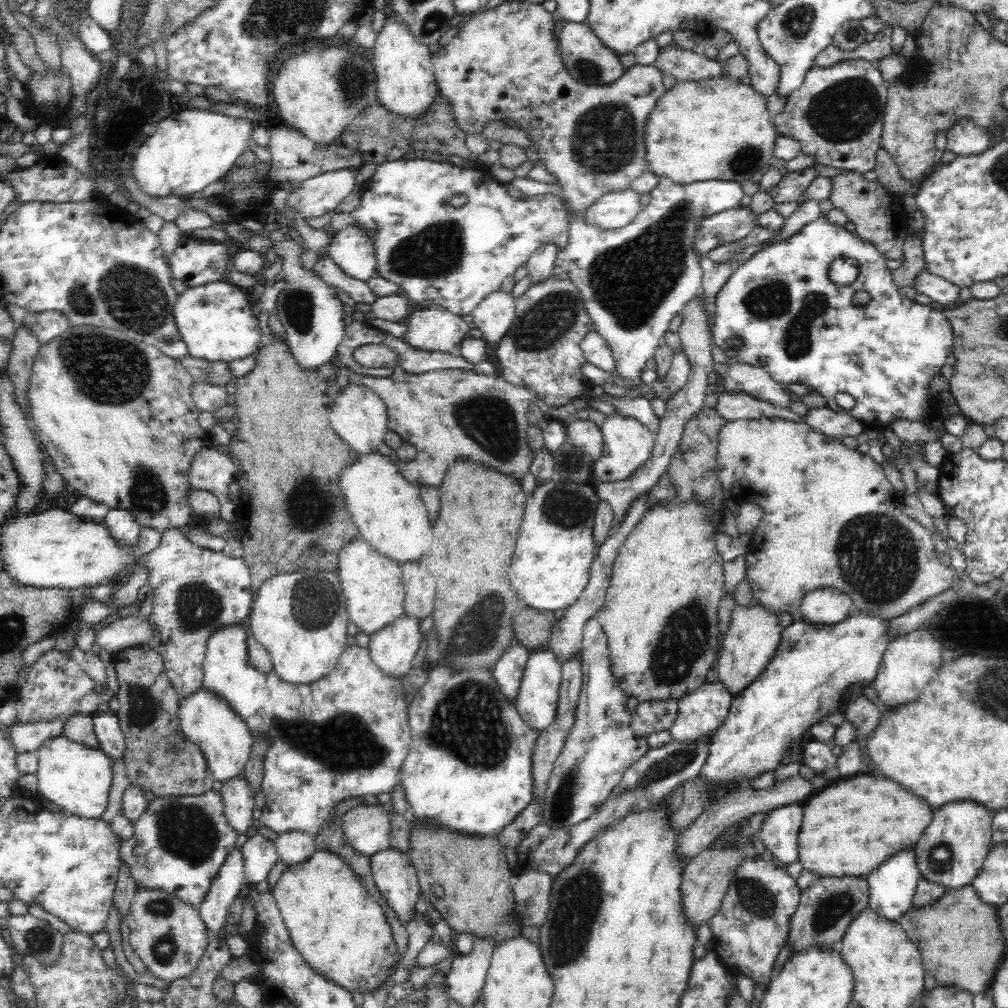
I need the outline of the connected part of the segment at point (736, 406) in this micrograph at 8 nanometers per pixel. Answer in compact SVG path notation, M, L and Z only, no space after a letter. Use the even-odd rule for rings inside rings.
M722 392L714 408L719 416L726 421L778 417L792 422L804 422L803 416L792 412L790 409L774 407L770 403L746 393Z

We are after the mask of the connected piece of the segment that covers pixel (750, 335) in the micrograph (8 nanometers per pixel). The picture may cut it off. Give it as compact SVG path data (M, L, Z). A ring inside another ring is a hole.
M822 214L816 220L812 220L812 222L802 226L790 238L768 245L756 252L730 275L727 282L717 293L715 300L715 319L711 328L712 343L720 346L728 358L736 359L740 363L762 367L766 373L770 374L776 382L781 383L783 386L788 384L806 384L811 386L812 390L817 391L826 398L828 407L839 413L847 412L868 427L882 431L882 426L888 426L894 420L902 420L904 418L904 420L922 421L926 414L934 417L938 416L938 412L940 412L940 406L936 404L936 396L928 395L928 392L930 392L930 380L940 373L940 368L946 364L946 358L953 353L955 334L953 334L952 325L948 321L944 310L932 309L930 305L919 304L915 300L906 300L898 292L898 289L899 286L893 283L891 270L886 267L885 256L880 254L873 244L862 240L855 232L849 232L844 226L828 220L828 216ZM841 256L856 259L858 267L860 267L858 278L852 284L848 284L848 286L836 286L828 278L830 263ZM859 290L868 291L871 296L871 301L863 307L858 307L852 303L852 296ZM735 337L736 339L744 338L744 346L739 351L734 351L732 347L728 348L729 338L734 339ZM840 392L846 392L846 394L854 397L855 405L852 409L844 410L838 406L835 396L840 394Z

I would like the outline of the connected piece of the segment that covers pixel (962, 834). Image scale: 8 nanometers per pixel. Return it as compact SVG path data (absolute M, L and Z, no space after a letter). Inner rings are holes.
M959 801L935 810L932 822L912 848L921 878L946 889L958 889L972 884L992 846L992 817L983 804Z

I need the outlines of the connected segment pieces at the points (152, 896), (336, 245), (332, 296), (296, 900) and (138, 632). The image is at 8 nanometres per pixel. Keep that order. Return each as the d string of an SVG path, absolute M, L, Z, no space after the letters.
M137 889L127 922L131 930L129 942L136 956L163 982L187 977L198 966L209 945L210 936L197 907L163 890Z
M355 225L333 232L324 254L332 257L333 261L351 278L367 282L377 276L377 260L373 252L372 240L367 232L363 232Z
M280 230L268 233L272 250L282 259L286 286L278 294L275 308L278 318L286 330L285 342L300 368L316 370L328 362L335 361L337 346L344 338L342 317L349 312L344 303L337 299L338 288L328 286L312 270L303 269L300 254L303 249L297 242Z
M316 850L308 860L296 866L287 866L271 891L293 947L301 954L301 958L315 974L324 976L344 990L363 995L375 992L401 962L384 908L371 897L350 865L337 854Z
M129 616L95 631L94 642L114 655L124 648L147 644L154 629L147 618Z

